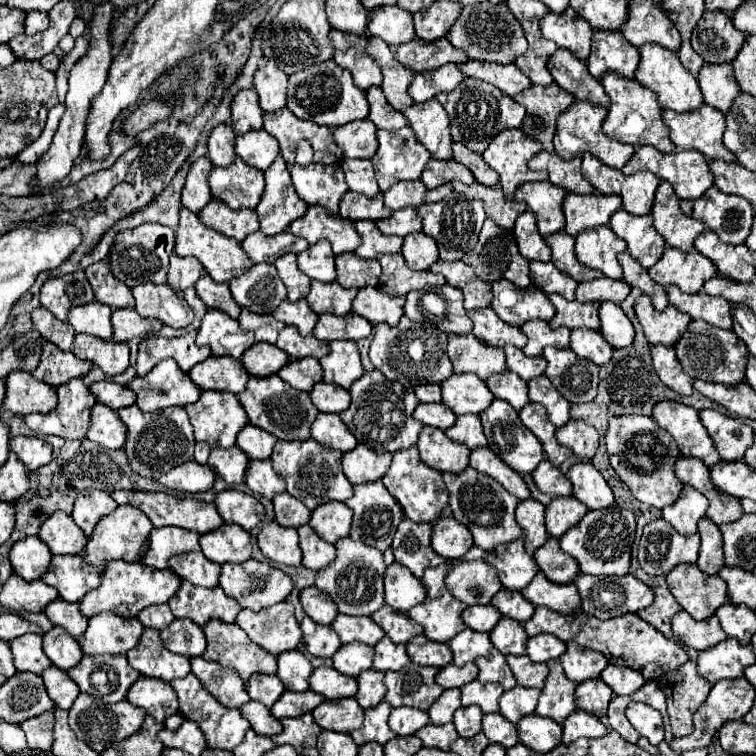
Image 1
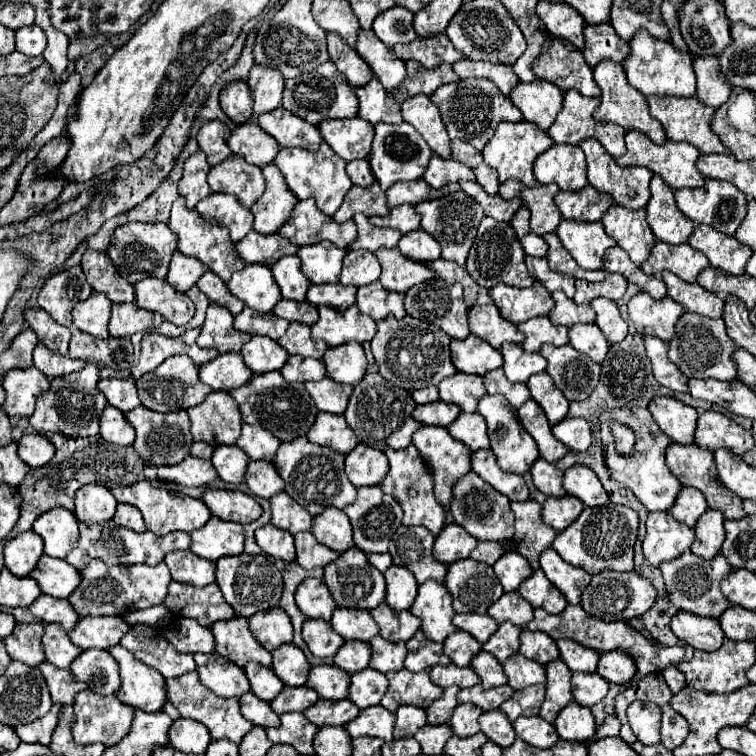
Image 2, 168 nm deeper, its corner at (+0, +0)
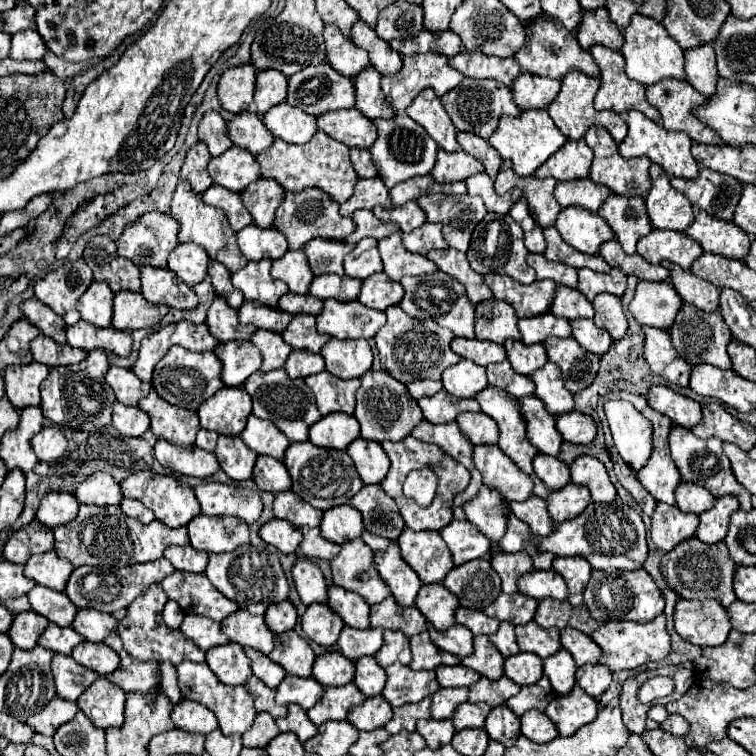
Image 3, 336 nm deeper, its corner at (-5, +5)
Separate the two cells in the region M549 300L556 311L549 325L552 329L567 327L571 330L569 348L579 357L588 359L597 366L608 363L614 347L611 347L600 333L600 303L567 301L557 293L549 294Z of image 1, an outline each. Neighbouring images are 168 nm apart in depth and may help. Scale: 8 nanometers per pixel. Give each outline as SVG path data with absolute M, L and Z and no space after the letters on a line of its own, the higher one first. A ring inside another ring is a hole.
M557 293L549 294L549 300L555 306L555 316L549 321L552 329L567 327L567 329L579 329L588 327L589 329L600 330L600 320L598 314L598 302L579 303L576 300L564 299Z
M588 327L571 330L569 348L579 357L588 359L597 366L608 363L614 350L614 347L603 338L600 330Z

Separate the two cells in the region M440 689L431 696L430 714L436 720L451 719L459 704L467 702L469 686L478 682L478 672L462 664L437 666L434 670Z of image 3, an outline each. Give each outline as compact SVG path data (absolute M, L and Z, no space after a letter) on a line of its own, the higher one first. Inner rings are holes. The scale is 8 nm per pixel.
M462 664L457 666L440 665L435 668L434 672L436 681L442 688L469 687L478 682L481 677L478 672L474 672L474 670L466 668Z
M469 687L440 688L431 696L430 714L436 720L451 719L459 704L467 702Z

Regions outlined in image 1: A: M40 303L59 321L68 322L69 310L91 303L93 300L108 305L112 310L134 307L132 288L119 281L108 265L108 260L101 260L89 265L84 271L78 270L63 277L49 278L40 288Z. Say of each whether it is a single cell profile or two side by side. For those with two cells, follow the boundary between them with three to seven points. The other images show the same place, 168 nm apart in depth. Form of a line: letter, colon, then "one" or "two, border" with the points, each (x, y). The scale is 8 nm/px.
A: two, border (84, 271), (85, 278), (92, 289), (95, 299)

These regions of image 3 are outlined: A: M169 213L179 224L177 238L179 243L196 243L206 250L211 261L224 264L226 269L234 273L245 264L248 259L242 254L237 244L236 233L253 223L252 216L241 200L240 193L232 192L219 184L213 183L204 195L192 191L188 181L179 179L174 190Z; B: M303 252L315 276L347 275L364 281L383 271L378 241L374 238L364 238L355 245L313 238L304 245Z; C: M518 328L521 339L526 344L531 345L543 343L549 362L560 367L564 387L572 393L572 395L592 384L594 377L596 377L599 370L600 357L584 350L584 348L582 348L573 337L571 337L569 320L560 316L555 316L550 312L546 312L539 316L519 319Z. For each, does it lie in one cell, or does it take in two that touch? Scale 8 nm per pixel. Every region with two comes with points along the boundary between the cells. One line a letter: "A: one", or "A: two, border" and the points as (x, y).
A: two, border (202, 195), (201, 197), (204, 202), (218, 207), (225, 213), (229, 225), (236, 232)
B: two, border (355, 245), (343, 258), (342, 266), (345, 274)
C: two, border (570, 337), (550, 336), (542, 342)

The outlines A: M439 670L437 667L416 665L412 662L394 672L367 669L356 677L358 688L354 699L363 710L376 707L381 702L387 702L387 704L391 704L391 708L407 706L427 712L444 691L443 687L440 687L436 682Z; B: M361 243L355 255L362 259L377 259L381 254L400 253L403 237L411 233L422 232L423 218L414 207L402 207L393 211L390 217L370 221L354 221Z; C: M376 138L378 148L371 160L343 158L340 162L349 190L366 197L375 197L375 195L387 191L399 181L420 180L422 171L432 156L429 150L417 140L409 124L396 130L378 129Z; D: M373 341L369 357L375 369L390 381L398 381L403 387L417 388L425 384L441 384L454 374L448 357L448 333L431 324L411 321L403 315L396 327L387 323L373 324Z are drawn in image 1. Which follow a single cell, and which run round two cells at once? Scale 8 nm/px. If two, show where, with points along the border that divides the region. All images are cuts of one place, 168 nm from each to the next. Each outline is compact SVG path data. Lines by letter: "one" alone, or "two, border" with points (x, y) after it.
A: two, border (385, 672), (383, 675), (385, 686), (384, 701)
B: two, border (374, 221), (374, 224), (384, 233), (397, 234), (402, 237)
C: two, border (371, 160), (374, 177), (380, 191)
D: one

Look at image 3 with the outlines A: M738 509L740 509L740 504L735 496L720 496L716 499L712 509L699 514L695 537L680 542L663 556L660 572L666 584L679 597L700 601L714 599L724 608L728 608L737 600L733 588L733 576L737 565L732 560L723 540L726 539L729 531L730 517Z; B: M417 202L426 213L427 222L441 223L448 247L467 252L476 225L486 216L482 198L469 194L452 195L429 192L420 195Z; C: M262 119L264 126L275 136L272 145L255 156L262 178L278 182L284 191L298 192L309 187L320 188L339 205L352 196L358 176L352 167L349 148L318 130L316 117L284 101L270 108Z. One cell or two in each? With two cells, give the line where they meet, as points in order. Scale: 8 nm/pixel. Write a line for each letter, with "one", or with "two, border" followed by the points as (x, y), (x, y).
A: two, border (695, 537), (706, 543), (722, 541)
B: one
C: two, border (318, 130), (301, 144), (289, 143), (280, 137), (275, 138)

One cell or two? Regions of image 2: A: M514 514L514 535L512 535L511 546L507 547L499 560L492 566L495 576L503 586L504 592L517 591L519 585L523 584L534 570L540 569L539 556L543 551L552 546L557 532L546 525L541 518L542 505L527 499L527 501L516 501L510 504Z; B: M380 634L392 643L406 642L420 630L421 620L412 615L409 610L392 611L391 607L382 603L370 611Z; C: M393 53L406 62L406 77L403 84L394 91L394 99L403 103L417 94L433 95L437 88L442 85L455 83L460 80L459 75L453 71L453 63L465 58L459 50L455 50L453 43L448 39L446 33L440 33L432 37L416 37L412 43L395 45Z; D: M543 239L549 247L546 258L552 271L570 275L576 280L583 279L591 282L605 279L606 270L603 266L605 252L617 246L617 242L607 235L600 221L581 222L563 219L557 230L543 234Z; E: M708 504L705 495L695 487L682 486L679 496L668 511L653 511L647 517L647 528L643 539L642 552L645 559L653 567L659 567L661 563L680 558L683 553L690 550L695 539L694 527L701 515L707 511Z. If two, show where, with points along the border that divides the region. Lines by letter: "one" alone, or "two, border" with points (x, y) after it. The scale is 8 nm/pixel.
A: two, border (512, 546), (523, 557), (534, 569)
B: one
C: two, border (406, 62), (410, 59), (415, 60), (425, 67), (434, 67), (441, 62), (451, 64)
D: two, border (554, 232), (562, 246), (580, 266), (588, 269), (604, 268)
E: two, border (667, 511), (677, 521), (693, 528)

